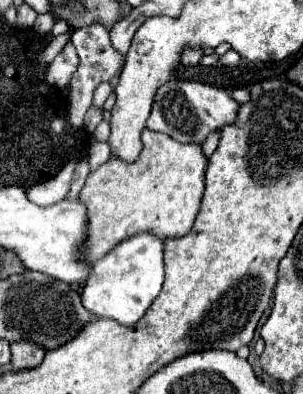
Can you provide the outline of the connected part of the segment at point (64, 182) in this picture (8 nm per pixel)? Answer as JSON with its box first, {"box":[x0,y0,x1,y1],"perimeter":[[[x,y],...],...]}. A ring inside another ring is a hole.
{"box":[27,161,76,205],"perimeter":[[[69,161],[51,181],[45,181],[41,185],[35,185],[31,189],[27,189],[27,199],[35,205],[53,205],[57,201],[61,201],[67,191],[69,191],[69,183],[71,183],[71,177],[73,177],[73,169],[76,167],[76,161]]]}

